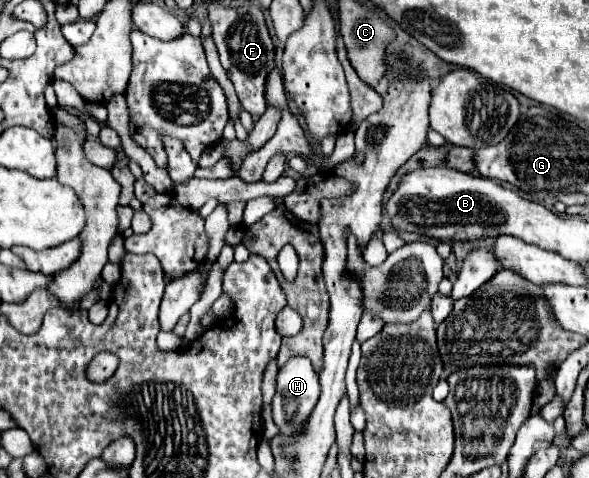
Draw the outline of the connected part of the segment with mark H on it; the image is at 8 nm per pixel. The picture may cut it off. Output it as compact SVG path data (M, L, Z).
M293 356L291 360L287 360L277 374L277 392L273 398L273 418L275 424L279 426L279 432L299 432L299 428L303 426L303 422L309 418L311 410L315 408L319 400L319 374L315 372L315 368L311 366L311 360L303 358L303 356Z

